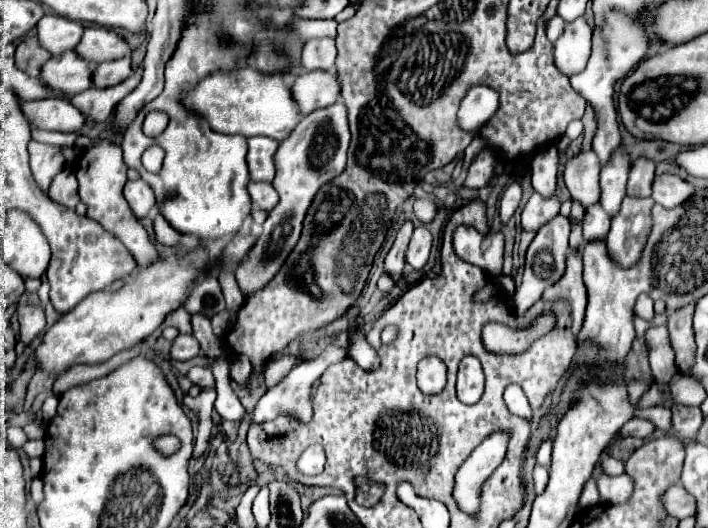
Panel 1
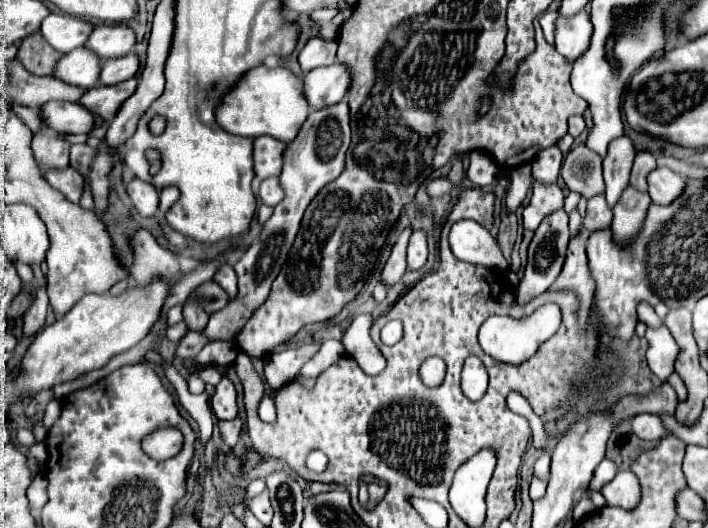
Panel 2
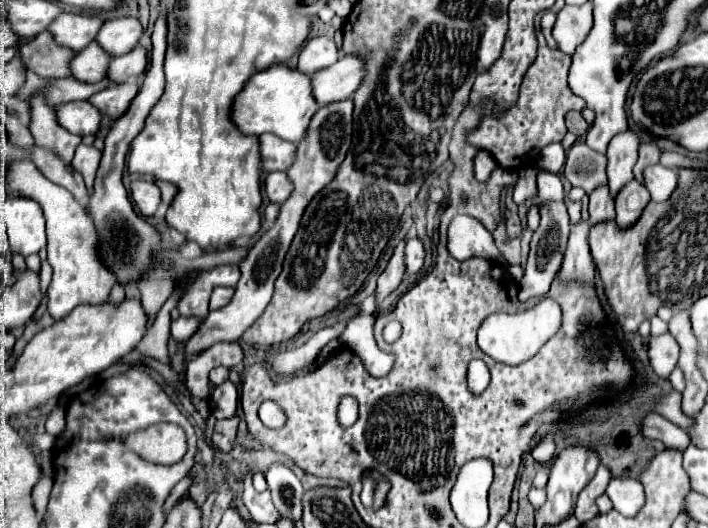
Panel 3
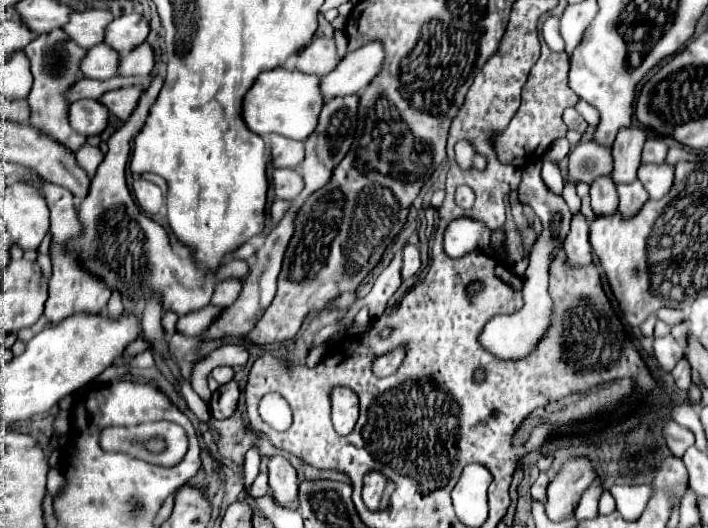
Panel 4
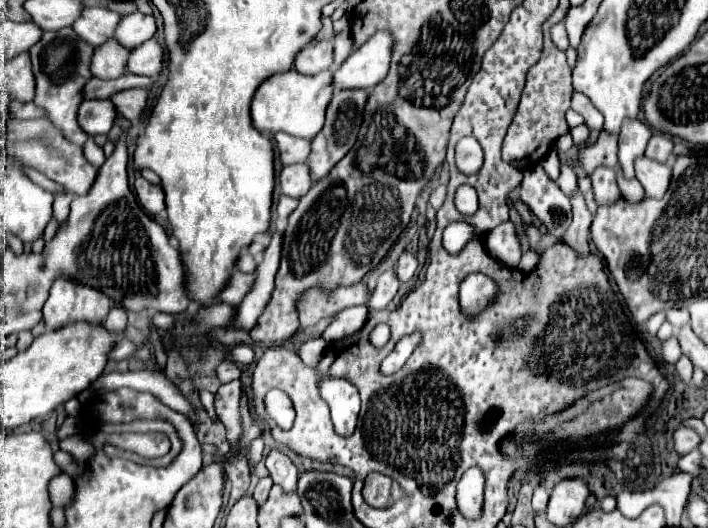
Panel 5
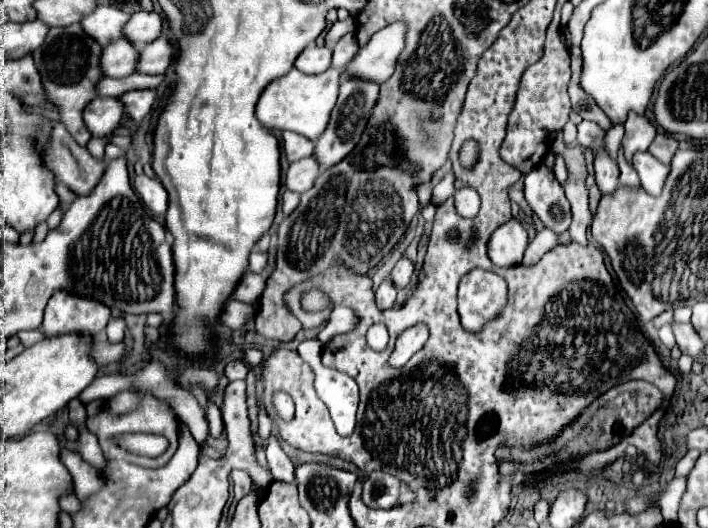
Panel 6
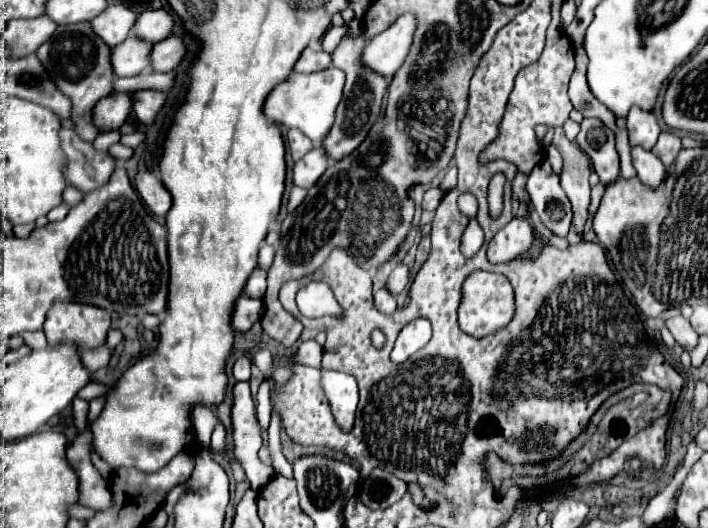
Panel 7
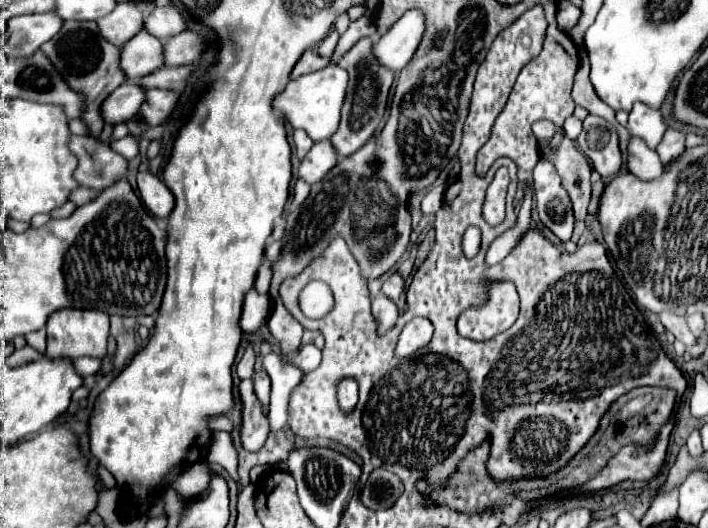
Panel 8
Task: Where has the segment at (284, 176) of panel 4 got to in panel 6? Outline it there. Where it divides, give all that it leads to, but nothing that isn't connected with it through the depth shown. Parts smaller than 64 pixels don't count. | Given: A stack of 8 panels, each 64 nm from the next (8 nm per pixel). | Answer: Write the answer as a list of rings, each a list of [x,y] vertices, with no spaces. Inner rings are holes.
[[[308,156],[302,158],[300,162],[292,162],[286,174],[286,188],[294,190],[294,192],[306,192],[312,188],[316,176],[320,174],[320,164],[316,160],[316,156]]]

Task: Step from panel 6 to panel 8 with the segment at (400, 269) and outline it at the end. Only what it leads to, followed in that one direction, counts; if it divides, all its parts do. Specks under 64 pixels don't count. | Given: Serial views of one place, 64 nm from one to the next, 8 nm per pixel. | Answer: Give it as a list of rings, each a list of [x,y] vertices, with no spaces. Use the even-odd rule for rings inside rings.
[[[392,274],[384,284],[382,284],[382,294],[388,296],[390,300],[398,302],[400,294],[404,292],[404,278],[400,274]]]

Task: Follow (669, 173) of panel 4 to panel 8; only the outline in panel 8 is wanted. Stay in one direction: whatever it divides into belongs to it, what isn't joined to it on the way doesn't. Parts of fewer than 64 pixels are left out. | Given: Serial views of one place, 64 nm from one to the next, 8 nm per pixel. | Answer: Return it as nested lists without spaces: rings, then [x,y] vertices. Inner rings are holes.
[[[630,136],[628,142],[628,170],[640,178],[640,180],[654,180],[662,174],[664,164],[660,162],[660,156],[656,150],[648,148],[642,138]]]

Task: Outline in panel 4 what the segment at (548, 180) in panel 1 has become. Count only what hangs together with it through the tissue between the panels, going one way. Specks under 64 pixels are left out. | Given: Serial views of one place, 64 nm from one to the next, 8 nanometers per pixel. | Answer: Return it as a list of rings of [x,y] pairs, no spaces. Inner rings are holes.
[[[560,138],[560,140],[556,140],[552,146],[550,146],[550,150],[548,150],[548,158],[552,158],[554,162],[558,162],[558,160],[562,160],[566,154],[570,152],[570,142],[568,142],[568,138]]]

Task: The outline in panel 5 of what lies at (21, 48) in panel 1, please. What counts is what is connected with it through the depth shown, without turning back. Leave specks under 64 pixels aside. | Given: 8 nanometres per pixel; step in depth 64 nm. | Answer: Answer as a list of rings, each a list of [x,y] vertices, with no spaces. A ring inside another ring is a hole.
[[[62,28],[56,32],[44,32],[42,40],[32,46],[32,70],[36,76],[36,100],[34,104],[44,108],[48,112],[48,118],[60,126],[60,130],[66,134],[70,142],[76,142],[78,146],[84,146],[88,140],[88,134],[78,126],[76,112],[82,102],[82,92],[86,82],[92,78],[90,72],[90,60],[94,54],[94,46],[84,42],[72,28]]]

